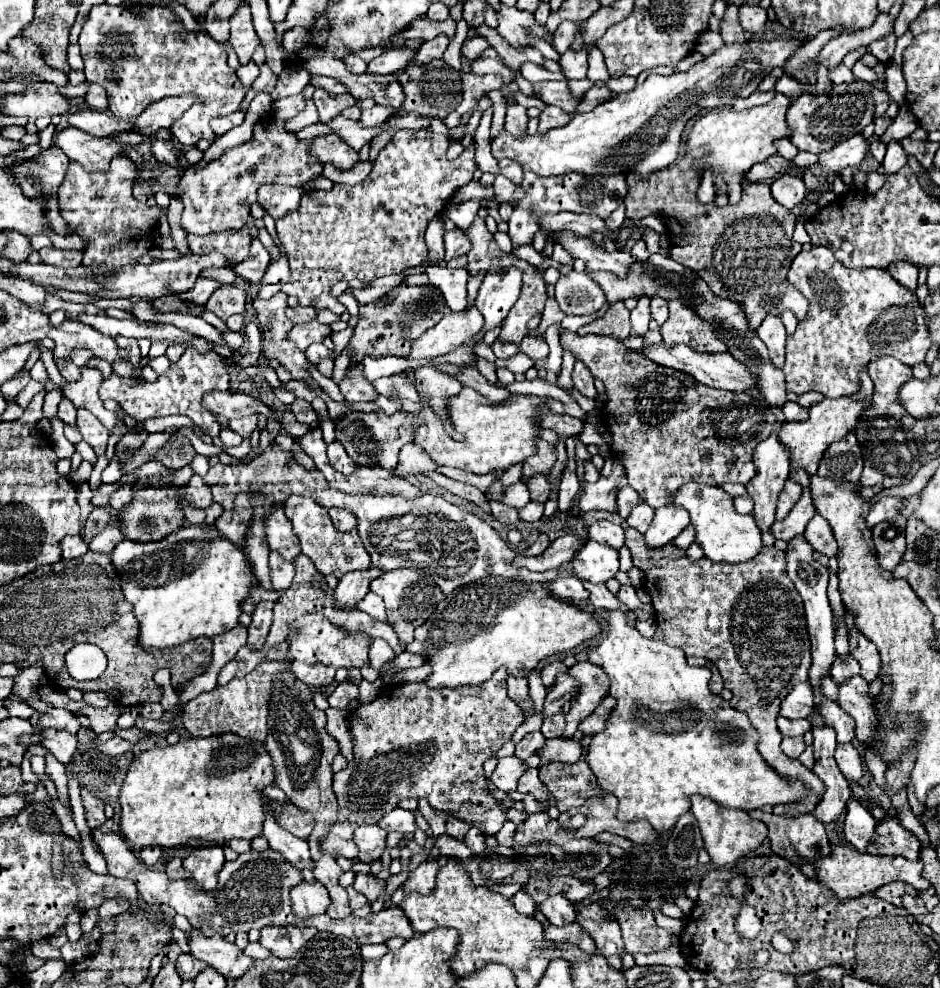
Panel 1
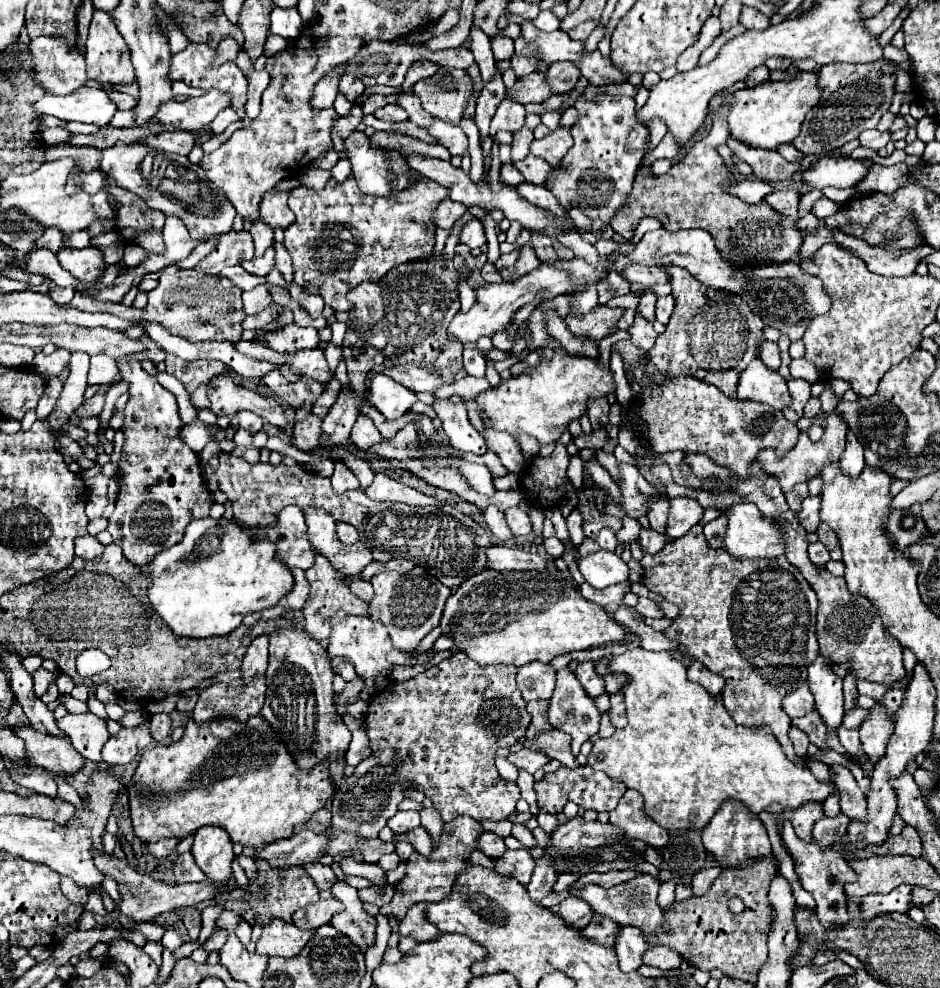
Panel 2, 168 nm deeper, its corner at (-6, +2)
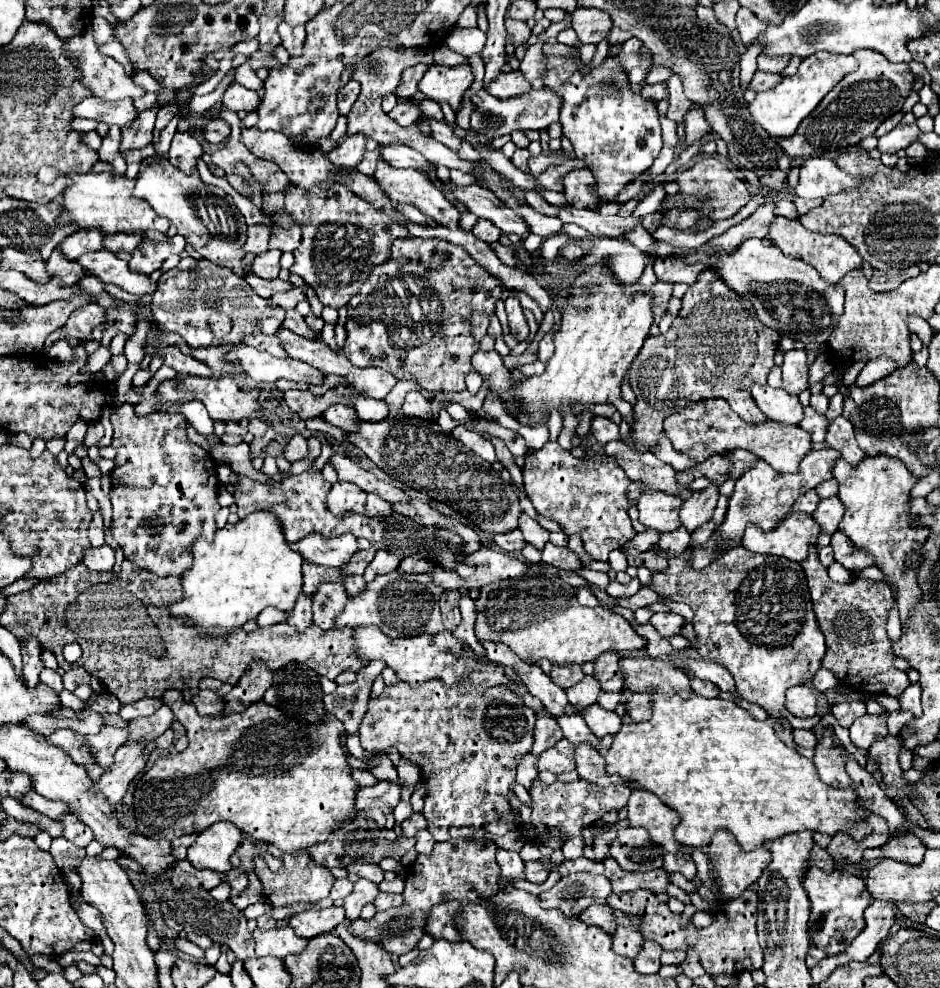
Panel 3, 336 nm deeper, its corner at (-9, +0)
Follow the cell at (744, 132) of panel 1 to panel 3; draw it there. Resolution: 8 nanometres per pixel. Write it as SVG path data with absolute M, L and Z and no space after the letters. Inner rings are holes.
M818 52L810 58L804 58L798 66L798 72L794 76L784 78L774 88L756 94L754 102L748 106L752 118L756 124L760 124L770 136L786 138L792 136L798 128L798 124L820 104L820 100L850 72L858 68L858 62L854 56L830 56L828 52Z

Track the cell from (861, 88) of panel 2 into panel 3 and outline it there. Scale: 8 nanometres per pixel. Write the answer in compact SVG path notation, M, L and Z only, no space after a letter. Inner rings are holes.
M858 50L854 58L860 62L858 70L848 74L846 80L838 82L830 94L824 96L822 104L802 120L798 132L786 140L778 140L782 150L792 158L810 158L838 152L848 146L860 144L866 136L872 136L876 128L892 114L900 112L906 96L916 80L908 64L894 64L876 50Z

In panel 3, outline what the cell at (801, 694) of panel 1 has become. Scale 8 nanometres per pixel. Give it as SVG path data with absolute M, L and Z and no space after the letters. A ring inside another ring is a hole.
M794 686L786 690L786 710L798 718L816 714L816 694L810 686Z

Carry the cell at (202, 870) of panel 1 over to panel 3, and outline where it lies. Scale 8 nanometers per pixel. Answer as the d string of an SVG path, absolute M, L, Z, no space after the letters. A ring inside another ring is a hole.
M216 822L212 824L210 828L206 828L204 832L198 834L196 842L188 848L188 862L194 866L194 868L200 868L200 870L214 870L214 872L230 872L232 868L232 854L236 852L236 848L244 842L244 834L232 824L232 822Z

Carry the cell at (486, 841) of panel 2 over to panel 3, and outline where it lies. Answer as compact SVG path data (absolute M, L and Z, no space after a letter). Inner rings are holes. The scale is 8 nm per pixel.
M498 850L496 854L498 866L500 866L500 886L510 888L512 880L526 880L524 878L524 862L518 856L518 852L508 852L508 850Z

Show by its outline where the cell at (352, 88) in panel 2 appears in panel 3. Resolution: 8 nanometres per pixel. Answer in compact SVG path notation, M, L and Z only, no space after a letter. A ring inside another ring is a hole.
M350 80L342 90L340 90L340 94L338 94L338 110L340 110L340 114L348 114L350 112L350 108L352 108L352 104L356 102L356 98L358 98L358 92L360 92L360 84L356 82L356 80Z

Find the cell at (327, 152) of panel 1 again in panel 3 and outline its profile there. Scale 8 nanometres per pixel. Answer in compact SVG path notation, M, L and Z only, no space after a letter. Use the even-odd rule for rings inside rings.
M382 158L378 160L378 168L376 168L376 174L374 174L374 180L380 184L380 188L390 196L390 200L394 204L412 204L416 206L420 212L424 212L426 216L434 218L436 224L440 226L446 226L450 230L462 230L460 226L460 212L458 208L434 186L432 180L428 180L426 174L422 172L414 172L412 168L392 168L390 164L386 164Z

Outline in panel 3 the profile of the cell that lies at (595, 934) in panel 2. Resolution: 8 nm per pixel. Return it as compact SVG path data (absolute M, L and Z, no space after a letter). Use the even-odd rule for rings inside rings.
M614 912L618 928L612 934L614 952L620 956L634 958L642 950L642 924L640 916L626 916L624 912Z

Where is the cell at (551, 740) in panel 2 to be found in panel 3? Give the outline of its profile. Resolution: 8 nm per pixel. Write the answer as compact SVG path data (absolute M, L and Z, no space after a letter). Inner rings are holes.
M580 744L580 746L576 746L574 758L576 758L576 772L580 774L582 780L588 780L588 782L598 784L598 786L626 784L626 786L630 786L632 790L638 790L638 786L636 786L636 784L630 784L630 780L622 780L620 776L610 776L610 774L606 772L606 766L604 766L602 756L600 756L590 744Z

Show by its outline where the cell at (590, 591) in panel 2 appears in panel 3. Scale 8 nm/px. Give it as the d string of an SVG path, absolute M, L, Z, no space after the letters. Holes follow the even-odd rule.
M642 586L634 596L630 596L630 598L620 598L618 604L624 606L624 608L630 608L630 610L638 610L638 608L650 606L650 604L654 604L654 602L658 602L658 600L660 600L660 596L658 596L652 588Z

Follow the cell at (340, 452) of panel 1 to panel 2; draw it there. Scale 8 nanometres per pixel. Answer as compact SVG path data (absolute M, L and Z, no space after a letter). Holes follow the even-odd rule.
M335 460L335 472L331 476L331 484L335 492L345 492L351 488L359 488L359 480L357 476L345 466L343 460Z

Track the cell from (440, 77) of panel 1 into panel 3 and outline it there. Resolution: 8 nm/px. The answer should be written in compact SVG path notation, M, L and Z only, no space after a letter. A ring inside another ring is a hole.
M468 64L458 66L430 66L422 80L418 82L420 92L424 92L428 98L436 102L448 102L454 110L462 102L462 94L470 88L474 76Z

